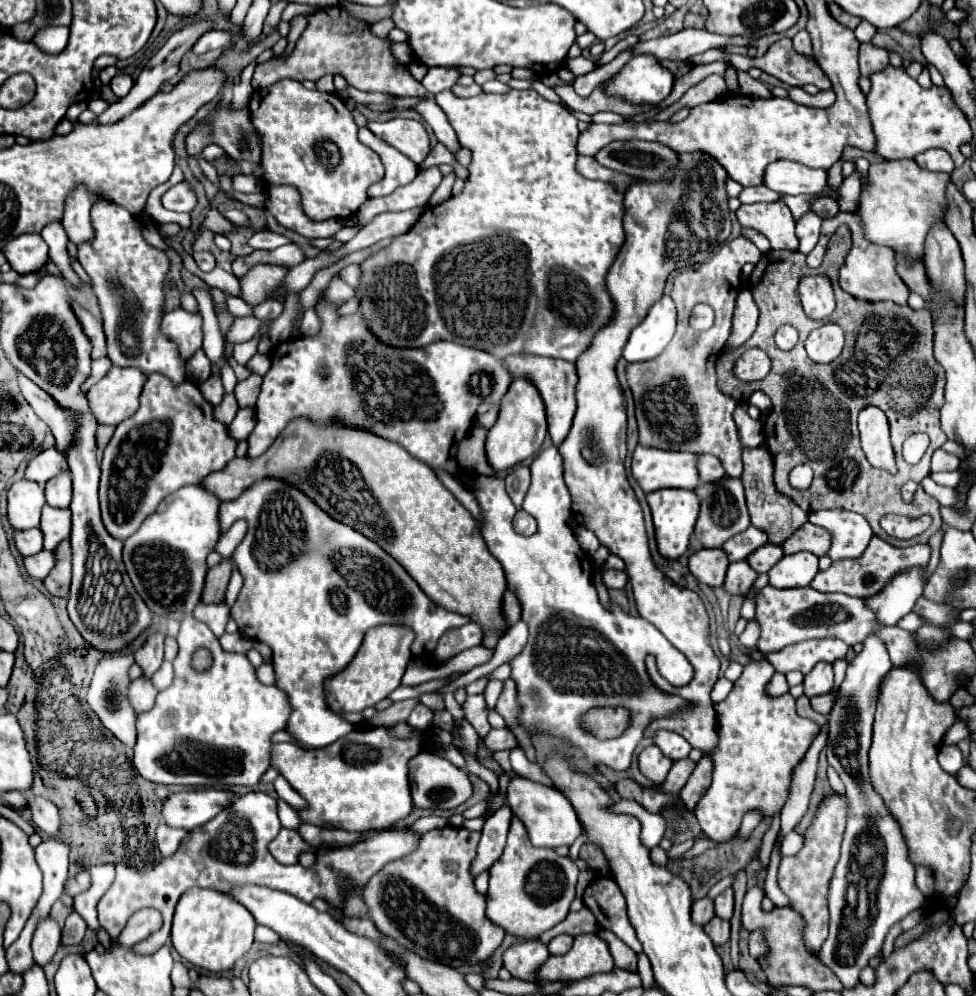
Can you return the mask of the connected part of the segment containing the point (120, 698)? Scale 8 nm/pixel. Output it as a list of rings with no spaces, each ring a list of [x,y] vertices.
[[[106,653],[106,659],[98,663],[90,691],[88,691],[88,705],[100,717],[102,725],[110,729],[124,745],[134,747],[136,743],[136,713],[126,699],[126,685],[128,685],[128,667],[134,663],[130,653]]]

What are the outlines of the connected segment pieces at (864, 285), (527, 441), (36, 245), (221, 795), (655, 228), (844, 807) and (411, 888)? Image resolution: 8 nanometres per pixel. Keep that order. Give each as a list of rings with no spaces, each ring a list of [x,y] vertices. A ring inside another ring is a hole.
[[[840,211],[836,217],[832,219],[824,219],[822,221],[822,233],[820,239],[816,243],[816,247],[808,253],[808,267],[818,267],[822,263],[824,251],[826,251],[826,243],[828,239],[836,233],[838,225],[848,225],[850,233],[852,233],[852,249],[846,257],[844,267],[840,269],[840,287],[850,293],[856,299],[864,299],[864,301],[894,301],[898,305],[906,305],[908,299],[908,287],[906,283],[896,275],[896,259],[894,259],[894,251],[888,247],[880,247],[880,245],[872,245],[864,239],[862,229],[860,229],[860,219],[854,213],[844,213]]]
[[[512,379],[512,387],[508,387],[508,395],[500,401],[500,413],[494,427],[488,431],[486,439],[486,457],[496,471],[504,471],[534,455],[547,435],[546,407],[540,399],[540,393],[528,379]],[[538,431],[538,443],[536,443]]]
[[[24,233],[4,247],[4,257],[20,275],[40,269],[48,261],[48,245],[38,233]]]
[[[182,789],[170,793],[160,811],[170,827],[192,831],[208,823],[230,803],[232,793],[222,789]]]
[[[682,153],[680,169],[670,183],[640,181],[626,193],[626,217],[624,231],[626,243],[622,245],[616,261],[606,275],[606,289],[614,303],[610,321],[596,331],[590,347],[576,361],[578,385],[576,401],[578,411],[572,429],[564,443],[558,447],[564,459],[564,481],[572,495],[572,515],[576,521],[590,529],[602,547],[626,563],[626,575],[632,585],[638,615],[652,623],[694,667],[694,679],[684,687],[672,687],[662,675],[656,673],[654,659],[646,659],[646,671],[656,689],[666,695],[682,697],[688,707],[678,709],[672,715],[654,719],[644,737],[654,737],[656,731],[666,729],[680,733],[693,748],[700,749],[702,758],[696,764],[692,777],[680,791],[688,811],[708,789],[712,779],[712,751],[716,749],[714,731],[714,707],[710,703],[710,689],[718,679],[720,661],[710,645],[708,613],[698,593],[678,587],[670,581],[652,561],[648,549],[648,537],[644,529],[640,503],[626,479],[626,407],[622,389],[616,377],[616,363],[622,357],[622,349],[630,331],[646,317],[648,309],[662,297],[666,277],[684,265],[698,265],[708,259],[712,251],[730,237],[730,211],[728,195],[724,189],[726,171],[710,157],[702,153]]]
[[[832,793],[826,795],[818,811],[804,833],[804,847],[794,857],[782,857],[778,867],[778,885],[782,893],[790,899],[790,909],[804,919],[804,945],[810,953],[816,953],[828,937],[828,883],[832,871],[836,869],[836,859],[840,859],[840,843],[844,837],[844,827],[848,819],[848,799],[846,795]]]
[[[464,827],[434,829],[422,835],[420,845],[414,853],[388,863],[384,869],[372,875],[372,879],[366,883],[368,887],[364,889],[364,901],[378,931],[400,943],[404,949],[420,955],[422,959],[446,963],[454,969],[486,961],[502,945],[506,933],[502,927],[492,925],[484,915],[486,897],[474,889],[474,879],[468,873],[470,861],[476,857],[478,841],[480,833],[468,831]]]

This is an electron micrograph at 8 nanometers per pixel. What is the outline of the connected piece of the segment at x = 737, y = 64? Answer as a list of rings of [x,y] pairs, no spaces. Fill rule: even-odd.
[[[780,39],[780,41],[776,41],[776,43],[768,49],[768,53],[766,53],[764,57],[748,59],[748,57],[724,53],[722,49],[710,49],[710,51],[704,51],[704,53],[694,55],[692,59],[688,59],[688,65],[690,65],[690,67],[696,67],[696,65],[712,63],[712,61],[726,61],[726,63],[730,61],[736,71],[748,71],[750,67],[758,67],[758,69],[762,69],[764,73],[780,79],[782,83],[786,83],[786,85],[790,85],[790,87],[804,87],[804,85],[812,83],[812,85],[816,85],[818,89],[832,89],[832,83],[830,83],[830,79],[824,75],[824,71],[820,69],[820,65],[818,65],[812,57],[806,57],[806,55],[800,55],[798,51],[794,51],[790,39]]]

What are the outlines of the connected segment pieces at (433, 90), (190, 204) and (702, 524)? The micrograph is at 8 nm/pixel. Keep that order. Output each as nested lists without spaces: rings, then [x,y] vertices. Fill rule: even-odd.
[[[432,67],[432,69],[428,69],[426,77],[422,79],[422,85],[426,87],[426,91],[430,95],[436,95],[436,93],[456,85],[460,75],[462,73],[458,67]]]
[[[178,183],[174,187],[170,187],[164,195],[162,195],[162,205],[170,211],[184,211],[190,213],[196,205],[196,195],[194,191],[188,187],[188,183]]]
[[[722,477],[714,483],[702,483],[702,487],[696,487],[694,493],[700,499],[700,515],[694,527],[694,537],[702,543],[704,549],[722,547],[724,541],[728,541],[736,533],[742,533],[750,527],[750,517],[744,501],[744,487],[740,479]]]

